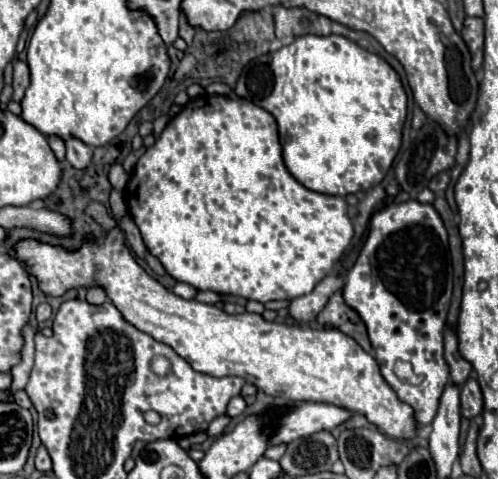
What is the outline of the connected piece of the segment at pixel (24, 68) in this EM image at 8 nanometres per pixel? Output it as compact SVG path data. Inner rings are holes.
M16 60L14 62L14 84L12 84L12 88L14 88L14 100L16 102L20 102L22 98L24 98L24 92L26 92L26 88L28 88L28 84L30 84L30 74L28 74L28 64L26 62L22 62L22 60Z

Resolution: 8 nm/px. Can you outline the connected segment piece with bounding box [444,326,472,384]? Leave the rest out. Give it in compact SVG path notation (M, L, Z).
M444 330L444 358L450 366L450 378L454 384L462 384L472 370L472 364L468 360L464 360L458 352L458 338L454 330Z

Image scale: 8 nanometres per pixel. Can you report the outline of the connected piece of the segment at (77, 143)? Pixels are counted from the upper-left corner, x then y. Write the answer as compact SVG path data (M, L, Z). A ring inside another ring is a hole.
M68 138L66 142L66 160L74 168L86 168L92 160L92 148L78 138Z

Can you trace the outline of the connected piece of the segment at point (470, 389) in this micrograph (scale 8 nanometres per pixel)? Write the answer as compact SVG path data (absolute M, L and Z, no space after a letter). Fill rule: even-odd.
M468 378L460 386L460 410L466 418L474 418L482 412L482 392L474 378Z

